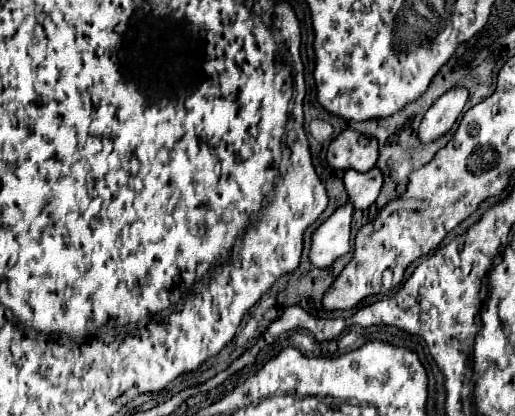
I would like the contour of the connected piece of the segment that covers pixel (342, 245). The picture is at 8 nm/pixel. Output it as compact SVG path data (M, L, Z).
M344 204L324 224L320 224L314 230L310 256L308 256L312 268L326 270L350 250L352 214L354 214L352 206Z

